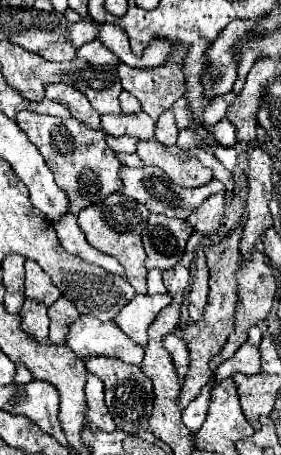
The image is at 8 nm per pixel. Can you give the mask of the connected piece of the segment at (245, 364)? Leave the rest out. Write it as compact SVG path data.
M251 326L249 328L249 336L247 342L229 358L225 360L219 368L217 368L217 382L231 378L235 372L243 372L243 374L257 374L259 372L259 342L261 342L261 328L259 326Z

